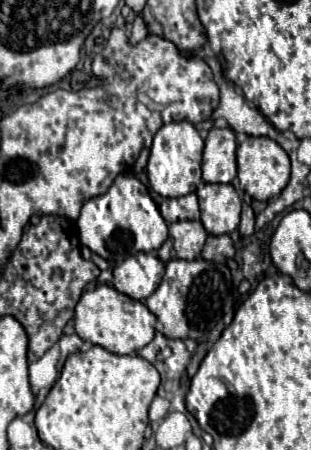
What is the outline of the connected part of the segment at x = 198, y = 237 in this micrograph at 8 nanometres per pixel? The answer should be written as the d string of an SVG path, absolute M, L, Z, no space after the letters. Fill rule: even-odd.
M177 221L169 225L169 237L157 251L157 257L167 263L171 259L193 261L205 245L207 233L201 221Z

